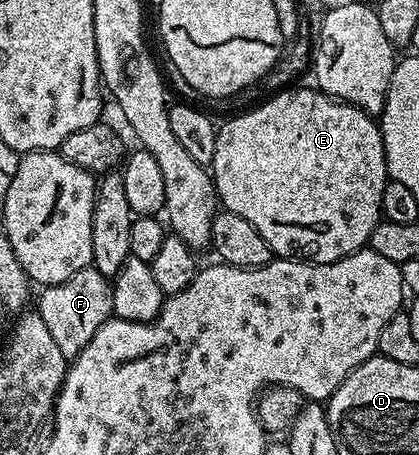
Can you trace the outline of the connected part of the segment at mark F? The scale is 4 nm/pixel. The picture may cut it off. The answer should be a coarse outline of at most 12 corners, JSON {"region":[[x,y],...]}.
{"region":[[93,265],[41,287],[36,313],[67,360],[112,317]]}

